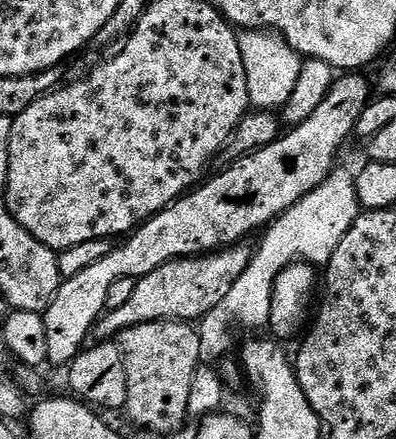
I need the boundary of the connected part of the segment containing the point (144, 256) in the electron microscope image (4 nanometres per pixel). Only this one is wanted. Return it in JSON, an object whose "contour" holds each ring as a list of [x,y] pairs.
{"contour":[[[358,72],[343,73],[328,92],[324,104],[320,104],[320,108],[316,108],[316,112],[312,112],[312,116],[308,116],[304,124],[287,129],[272,144],[261,146],[258,150],[251,150],[249,154],[234,160],[238,162],[232,163],[223,174],[216,175],[211,182],[203,181],[197,188],[183,194],[177,202],[166,207],[154,217],[147,218],[125,241],[118,244],[123,244],[123,246],[115,245],[103,258],[88,264],[84,272],[76,272],[76,276],[65,279],[58,287],[52,304],[42,314],[48,339],[47,363],[51,367],[53,365],[62,366],[62,368],[69,367],[75,356],[84,349],[88,342],[86,337],[91,337],[95,323],[106,310],[108,288],[116,280],[125,278],[137,280],[168,261],[205,255],[217,251],[219,247],[241,243],[245,239],[242,238],[245,234],[258,229],[261,231],[269,226],[275,218],[288,212],[292,204],[296,204],[304,196],[308,196],[308,192],[317,188],[330,175],[330,171],[335,169],[334,157],[337,156],[338,149],[354,134],[354,125],[360,120],[360,112],[364,112],[364,108],[372,101],[371,79],[369,82],[368,79],[361,78],[362,76]]]}

